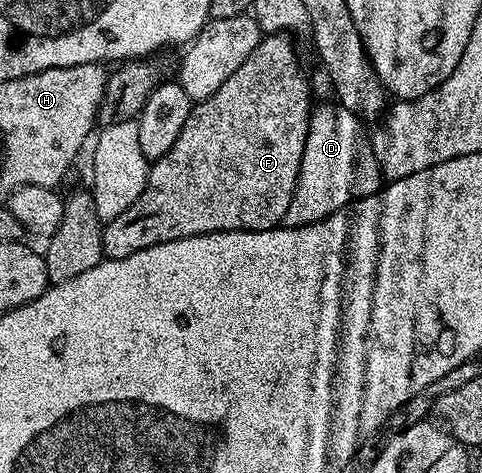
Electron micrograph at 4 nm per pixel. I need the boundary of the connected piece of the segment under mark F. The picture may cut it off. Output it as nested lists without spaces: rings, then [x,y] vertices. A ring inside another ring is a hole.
[[[264,35],[253,50],[253,54],[249,54],[249,58],[245,58],[245,62],[241,62],[241,66],[237,66],[237,70],[233,70],[229,82],[225,82],[225,86],[221,86],[221,90],[217,90],[217,94],[213,94],[208,100],[198,101],[192,107],[189,118],[185,122],[181,134],[177,134],[177,140],[173,142],[173,146],[163,157],[150,165],[147,174],[147,188],[141,194],[141,198],[137,198],[137,202],[133,202],[133,206],[129,206],[129,210],[125,210],[125,214],[104,223],[103,254],[106,259],[129,258],[129,254],[137,254],[149,246],[164,244],[170,240],[180,240],[186,236],[200,236],[206,232],[260,232],[266,228],[278,228],[283,224],[285,214],[289,210],[289,202],[293,202],[293,194],[305,154],[307,123],[310,122],[313,111],[313,103],[311,104],[310,100],[311,88],[307,85],[302,70],[299,69],[299,56],[295,53],[295,48],[287,36],[290,35]]]

